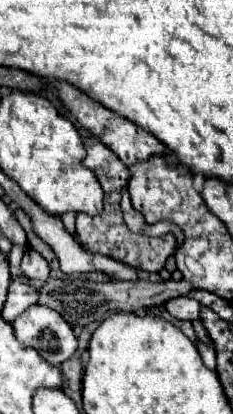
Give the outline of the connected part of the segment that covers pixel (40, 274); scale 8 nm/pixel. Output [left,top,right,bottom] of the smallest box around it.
[20,250,48,280]

